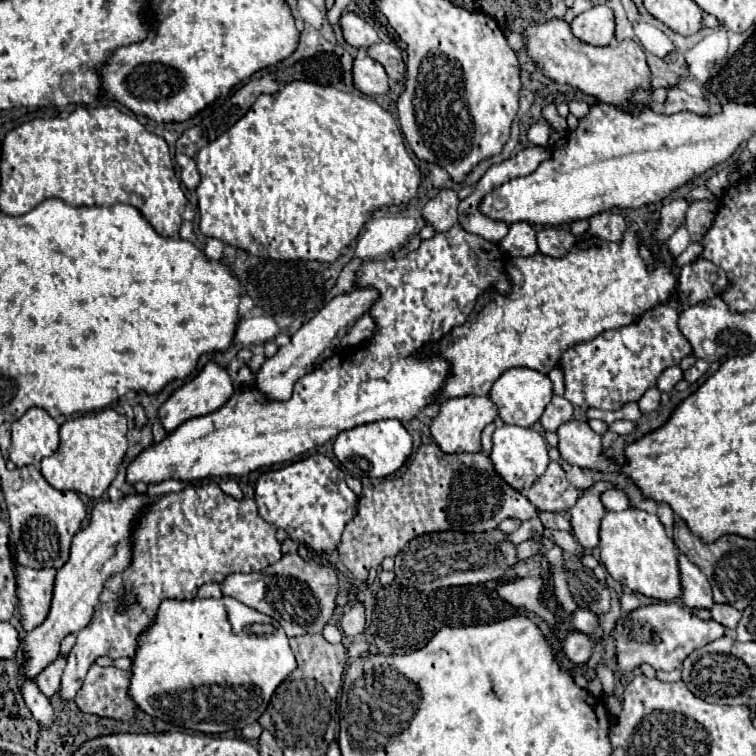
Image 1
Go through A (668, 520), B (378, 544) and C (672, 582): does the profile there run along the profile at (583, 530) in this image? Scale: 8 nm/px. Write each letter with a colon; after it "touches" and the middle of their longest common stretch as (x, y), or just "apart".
A: apart
B: touches (569, 522)
C: touches (599, 528)

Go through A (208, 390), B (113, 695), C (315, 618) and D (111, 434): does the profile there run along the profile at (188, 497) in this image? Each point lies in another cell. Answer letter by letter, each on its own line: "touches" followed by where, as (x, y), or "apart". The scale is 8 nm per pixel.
A: apart
B: touches (83, 681)
C: touches (250, 571)
D: apart

